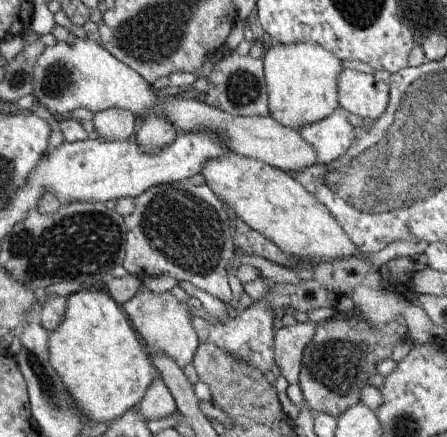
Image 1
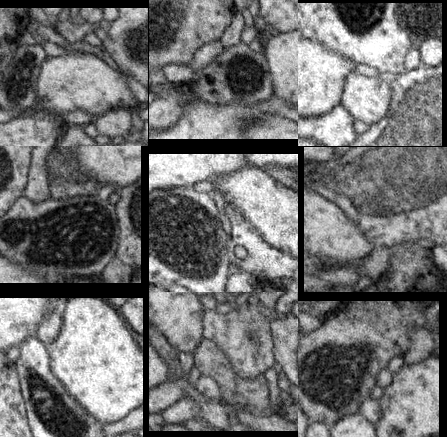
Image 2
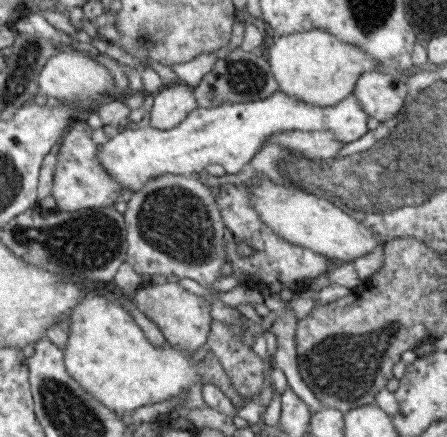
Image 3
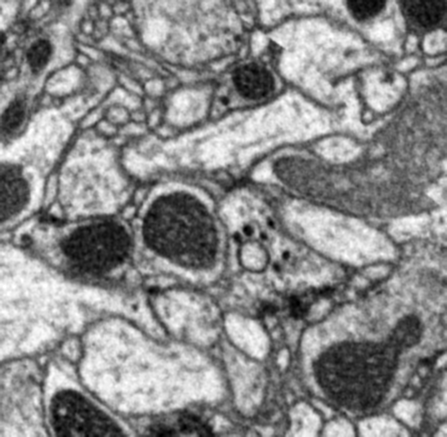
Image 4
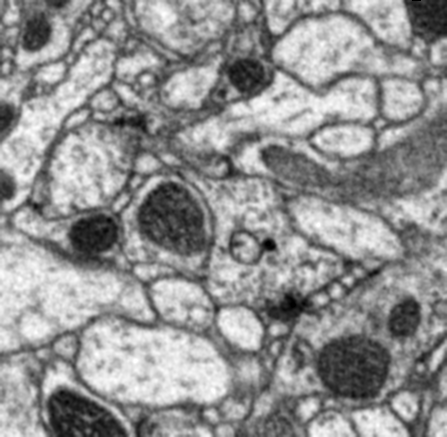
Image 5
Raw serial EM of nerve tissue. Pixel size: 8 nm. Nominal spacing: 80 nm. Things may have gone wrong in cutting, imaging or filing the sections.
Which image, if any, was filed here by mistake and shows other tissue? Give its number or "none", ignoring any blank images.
none

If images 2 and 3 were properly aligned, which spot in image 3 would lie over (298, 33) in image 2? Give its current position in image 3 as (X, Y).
(303, 30)

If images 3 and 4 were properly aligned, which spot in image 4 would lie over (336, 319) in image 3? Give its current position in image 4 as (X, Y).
(344, 327)

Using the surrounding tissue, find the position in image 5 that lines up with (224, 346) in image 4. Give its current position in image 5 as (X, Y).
(216, 338)

